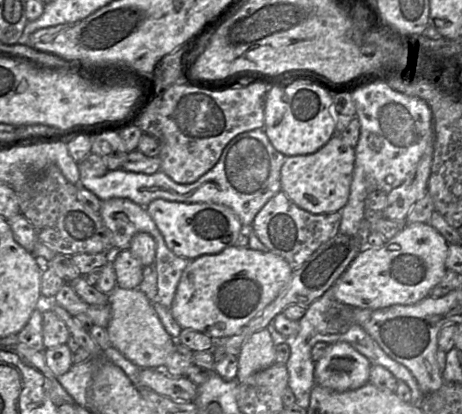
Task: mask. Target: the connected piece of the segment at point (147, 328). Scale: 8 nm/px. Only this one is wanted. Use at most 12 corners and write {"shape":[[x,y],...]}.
{"shape":[[138,288],[108,296],[112,346],[164,370],[177,341]]}

